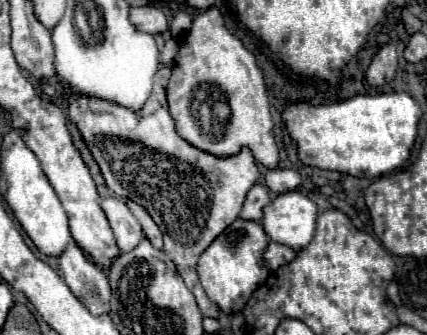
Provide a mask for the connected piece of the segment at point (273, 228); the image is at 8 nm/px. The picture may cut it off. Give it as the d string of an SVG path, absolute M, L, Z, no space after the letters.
M286 192L276 196L266 208L262 226L272 242L302 250L310 244L316 230L318 206L302 192Z

